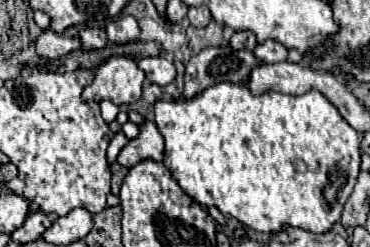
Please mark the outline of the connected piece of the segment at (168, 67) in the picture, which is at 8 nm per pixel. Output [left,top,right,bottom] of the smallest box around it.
[137,57,175,85]

